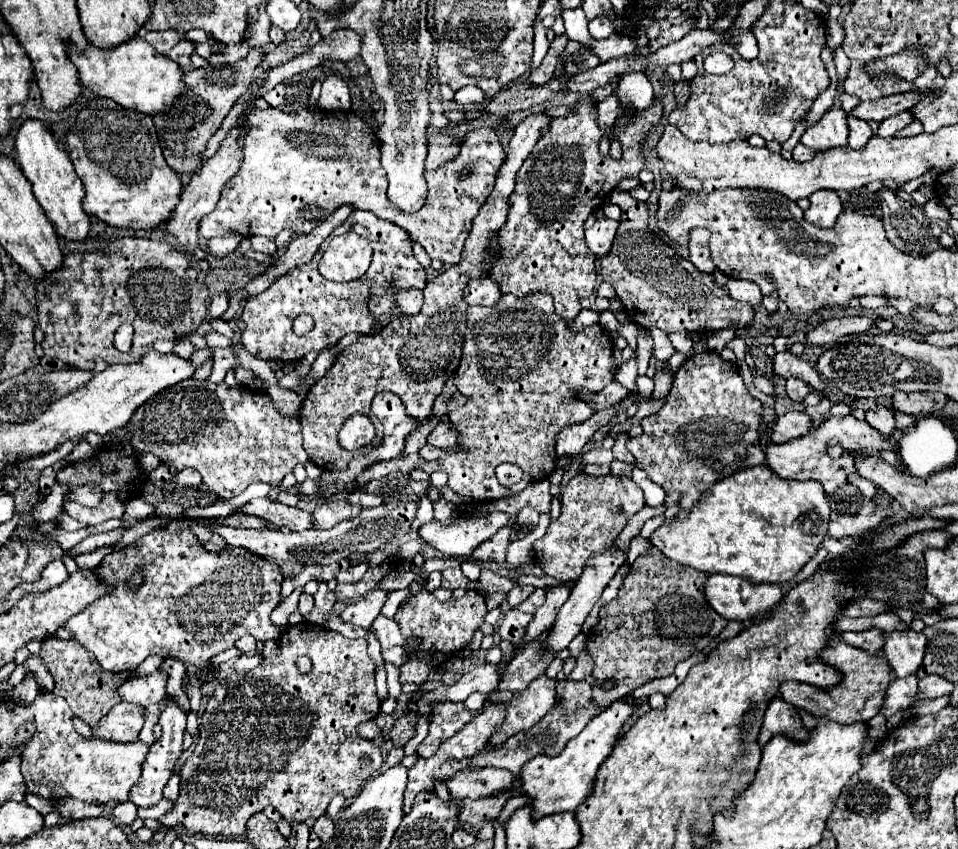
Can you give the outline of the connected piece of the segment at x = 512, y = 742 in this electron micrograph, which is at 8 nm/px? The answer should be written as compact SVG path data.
M559 680L557 682L557 704L551 712L547 712L539 724L535 724L529 732L519 732L515 736L511 736L503 746L491 750L491 748L481 748L473 758L471 758L471 766L493 766L493 768L505 768L511 774L519 774L521 766L525 762L529 762L533 756L545 754L545 756L557 756L557 752L561 752L561 748L565 748L565 744L577 736L585 724L597 716L603 708L597 708L593 704L593 694L591 694L591 686L581 680L581 682L571 682L571 680Z

